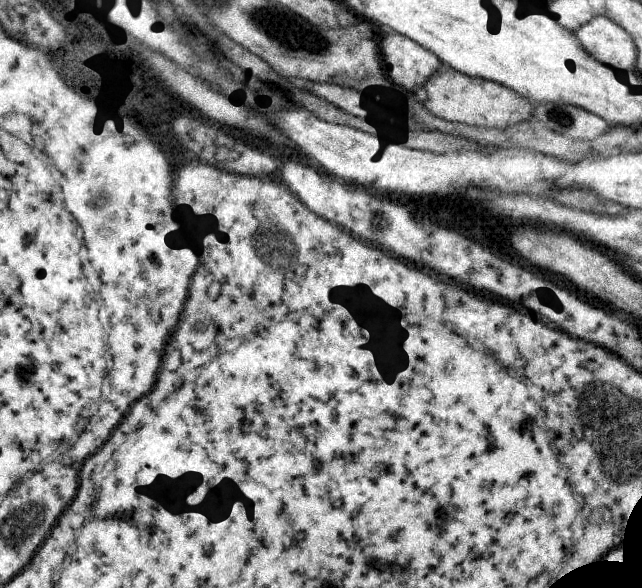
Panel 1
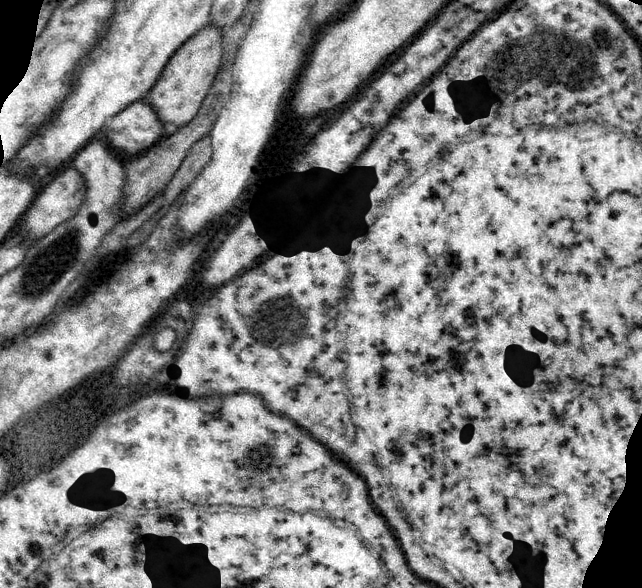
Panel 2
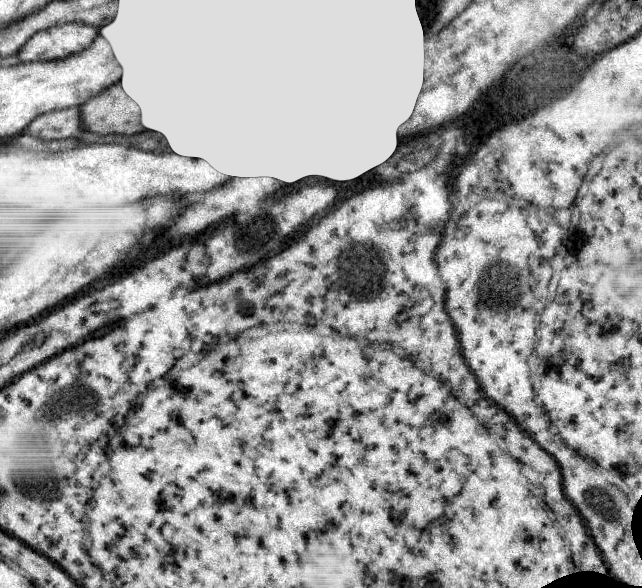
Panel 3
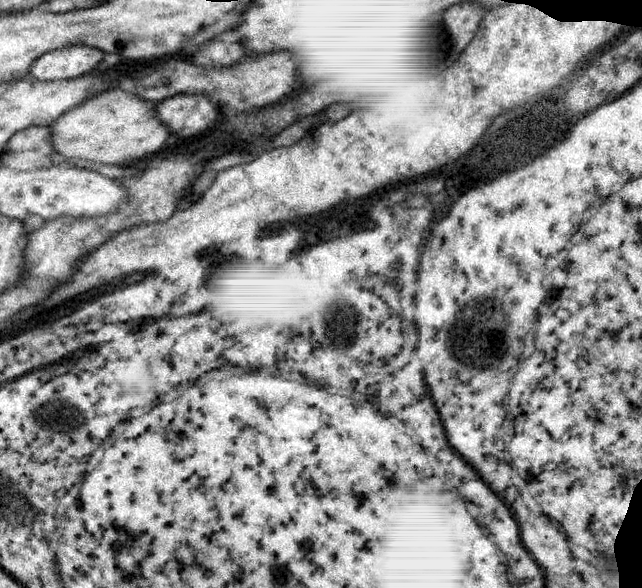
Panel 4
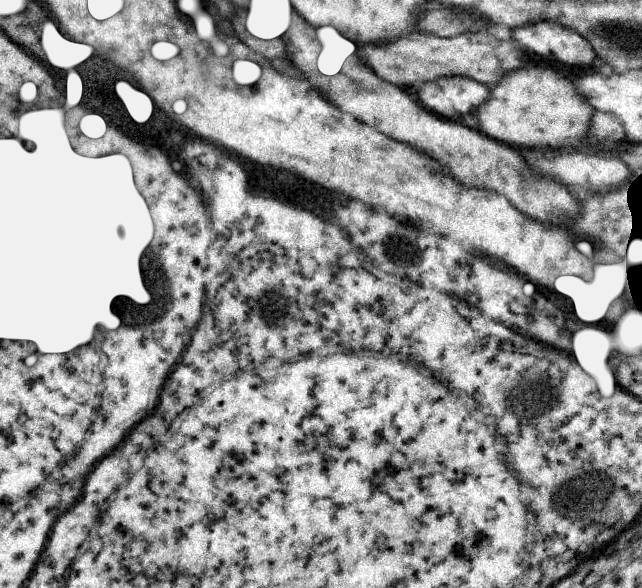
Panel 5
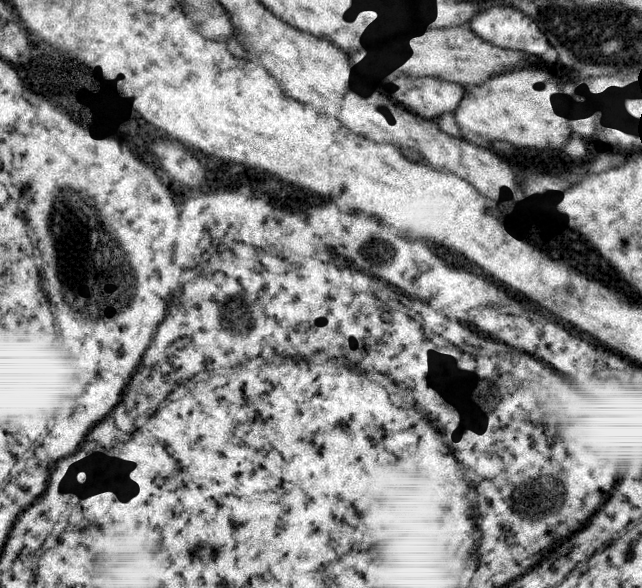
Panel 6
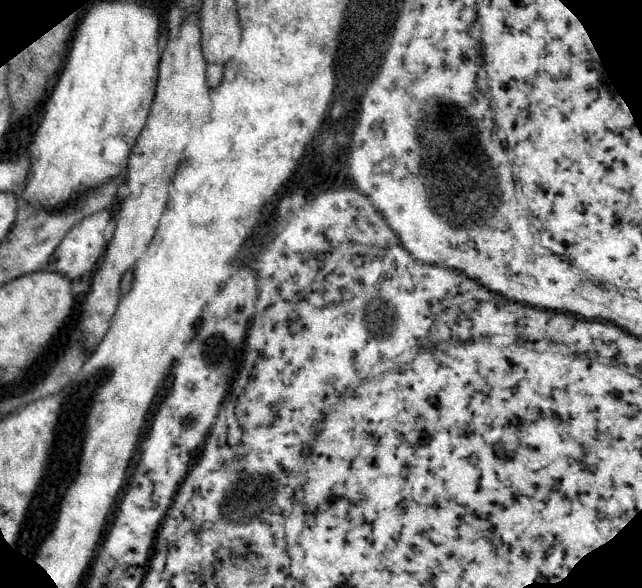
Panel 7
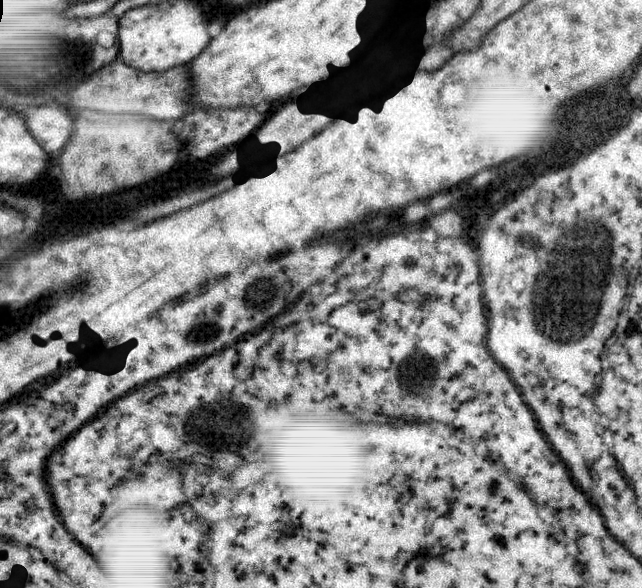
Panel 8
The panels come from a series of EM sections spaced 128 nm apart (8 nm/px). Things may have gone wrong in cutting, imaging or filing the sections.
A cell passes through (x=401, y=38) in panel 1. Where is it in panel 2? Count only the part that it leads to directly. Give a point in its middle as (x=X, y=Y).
(x=133, y=130)

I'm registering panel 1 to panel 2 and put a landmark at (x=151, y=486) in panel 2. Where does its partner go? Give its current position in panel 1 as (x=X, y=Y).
(x=86, y=190)

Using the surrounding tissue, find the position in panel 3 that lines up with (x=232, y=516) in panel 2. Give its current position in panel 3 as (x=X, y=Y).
(x=559, y=276)

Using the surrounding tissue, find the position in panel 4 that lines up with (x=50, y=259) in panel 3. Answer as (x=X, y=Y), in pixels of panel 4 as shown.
(x=27, y=275)

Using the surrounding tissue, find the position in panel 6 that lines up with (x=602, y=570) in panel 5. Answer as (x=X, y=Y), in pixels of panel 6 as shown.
(x=565, y=566)

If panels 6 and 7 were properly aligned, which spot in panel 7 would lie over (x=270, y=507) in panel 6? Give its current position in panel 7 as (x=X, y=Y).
(x=456, y=478)

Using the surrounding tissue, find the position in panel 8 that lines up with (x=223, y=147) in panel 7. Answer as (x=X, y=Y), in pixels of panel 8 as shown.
(x=395, y=128)

